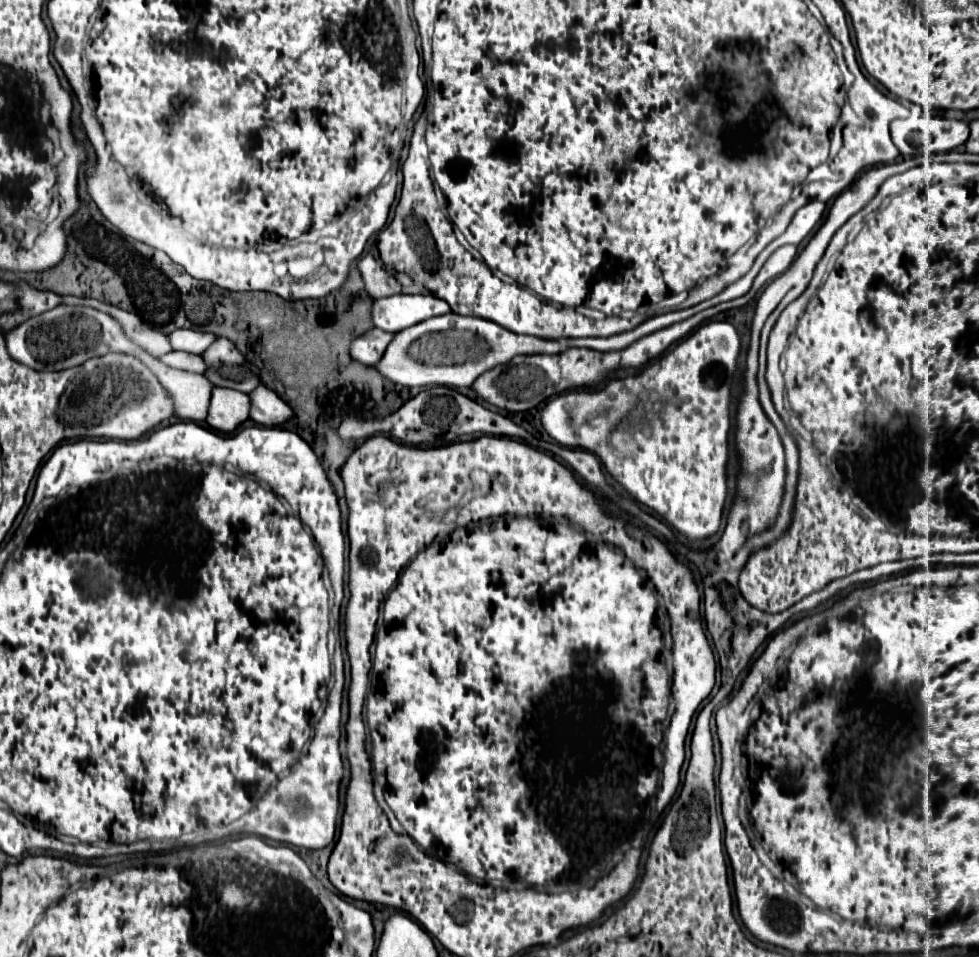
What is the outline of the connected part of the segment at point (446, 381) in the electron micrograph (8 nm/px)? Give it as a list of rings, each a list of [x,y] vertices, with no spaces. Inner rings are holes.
[[[814,200],[814,202],[808,202],[806,206],[802,206],[790,226],[786,228],[786,232],[782,236],[778,236],[776,240],[772,240],[762,252],[760,256],[756,258],[752,270],[738,278],[736,282],[728,284],[720,294],[692,306],[692,308],[686,308],[686,310],[676,310],[676,312],[668,312],[668,314],[660,314],[660,316],[654,316],[654,318],[648,318],[646,322],[642,322],[640,326],[636,326],[634,330],[628,330],[628,332],[622,332],[622,334],[614,334],[614,336],[608,336],[608,338],[558,338],[558,340],[544,340],[544,338],[538,338],[538,336],[528,336],[528,334],[514,334],[490,320],[484,320],[484,318],[474,318],[474,316],[458,316],[458,314],[444,314],[444,316],[436,316],[436,318],[430,318],[430,320],[424,320],[416,326],[410,326],[402,332],[398,332],[392,342],[388,344],[384,356],[380,358],[378,364],[374,364],[374,368],[388,380],[392,380],[394,384],[402,384],[406,388],[414,388],[414,386],[452,386],[452,388],[462,388],[462,386],[470,386],[482,372],[494,368],[494,364],[506,364],[506,360],[510,360],[512,356],[516,354],[538,354],[538,352],[548,352],[548,354],[554,354],[554,352],[564,352],[566,348],[594,348],[598,352],[610,352],[610,350],[618,350],[618,348],[626,348],[626,344],[632,344],[634,340],[642,338],[642,336],[648,336],[650,332],[656,332],[658,328],[668,328],[670,324],[676,324],[676,322],[682,322],[710,306],[716,306],[720,302],[726,302],[726,300],[734,300],[738,296],[744,296],[750,286],[752,286],[752,280],[756,278],[756,274],[760,272],[762,264],[768,260],[768,256],[784,246],[784,244],[794,244],[798,246],[814,228],[816,224],[822,220],[824,216],[824,210],[826,210],[826,204]],[[422,336],[430,336],[430,362],[414,362],[414,358],[408,354],[410,350],[410,344],[412,342],[420,342]]]

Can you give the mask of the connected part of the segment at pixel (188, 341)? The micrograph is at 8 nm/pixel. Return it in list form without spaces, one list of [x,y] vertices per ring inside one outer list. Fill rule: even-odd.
[[[174,330],[170,334],[172,350],[184,350],[190,354],[202,354],[214,340],[216,336],[194,332],[194,330]]]

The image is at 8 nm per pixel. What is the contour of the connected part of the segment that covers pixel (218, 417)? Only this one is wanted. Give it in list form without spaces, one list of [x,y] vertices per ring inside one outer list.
[[[216,386],[212,390],[212,400],[210,400],[206,422],[214,430],[232,432],[248,418],[248,410],[250,410],[248,394]]]

